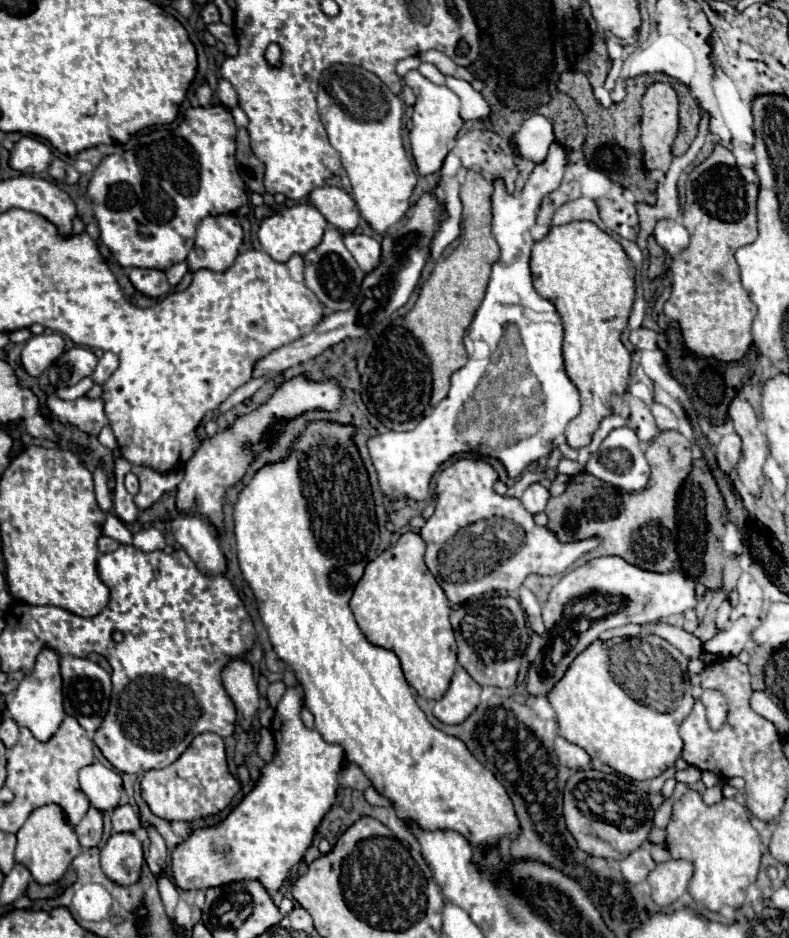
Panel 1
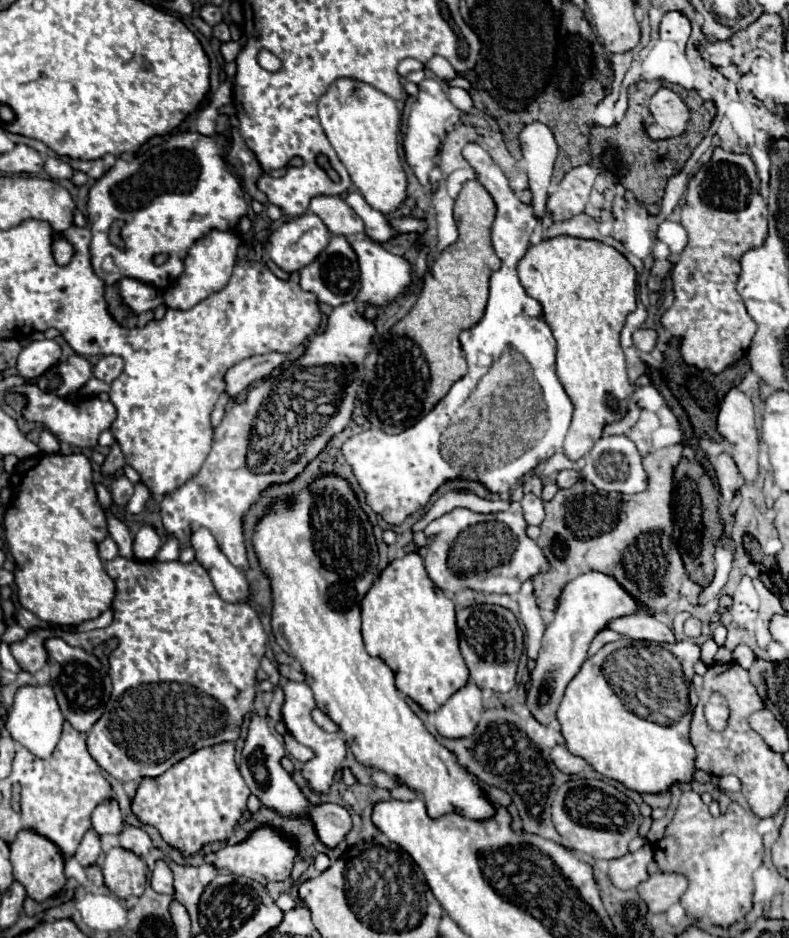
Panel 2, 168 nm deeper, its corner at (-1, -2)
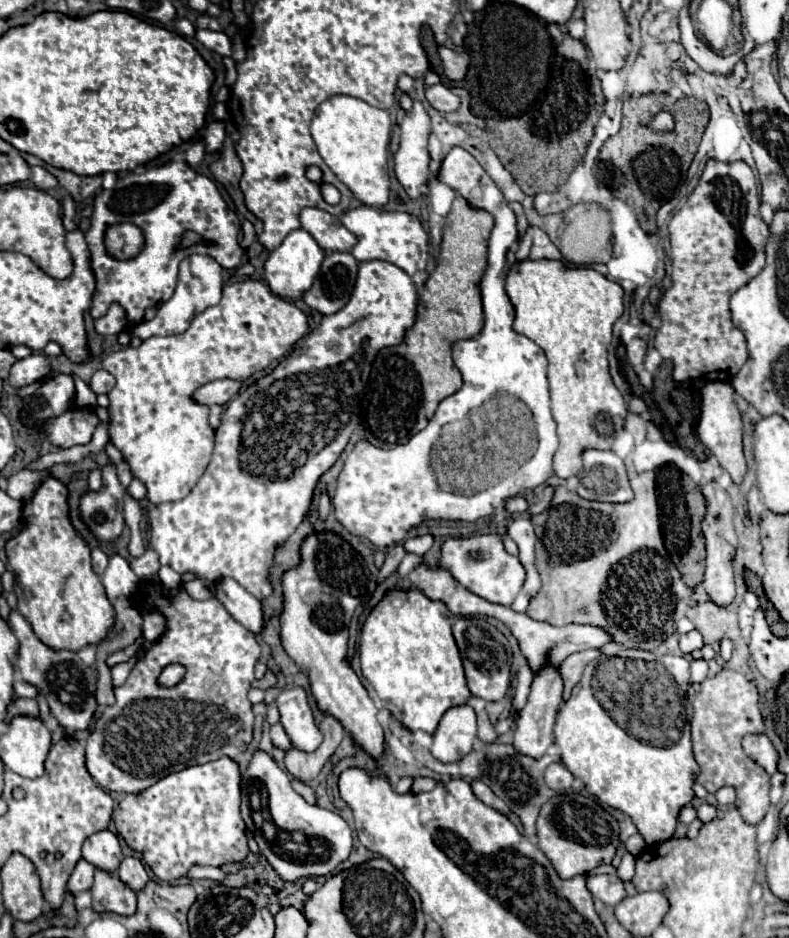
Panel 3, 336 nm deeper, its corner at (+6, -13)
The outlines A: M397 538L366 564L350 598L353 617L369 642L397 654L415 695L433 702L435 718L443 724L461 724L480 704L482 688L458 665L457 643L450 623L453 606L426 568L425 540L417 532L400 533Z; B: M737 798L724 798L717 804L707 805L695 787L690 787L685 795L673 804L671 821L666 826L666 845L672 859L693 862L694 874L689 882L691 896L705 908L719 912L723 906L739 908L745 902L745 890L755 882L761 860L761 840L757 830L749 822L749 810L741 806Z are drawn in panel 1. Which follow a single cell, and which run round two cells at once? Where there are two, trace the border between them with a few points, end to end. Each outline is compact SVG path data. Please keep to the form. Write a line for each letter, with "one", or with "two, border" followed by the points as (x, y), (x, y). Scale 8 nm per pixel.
A: two, border (458, 665), (452, 673), (442, 695), (433, 702)
B: one

